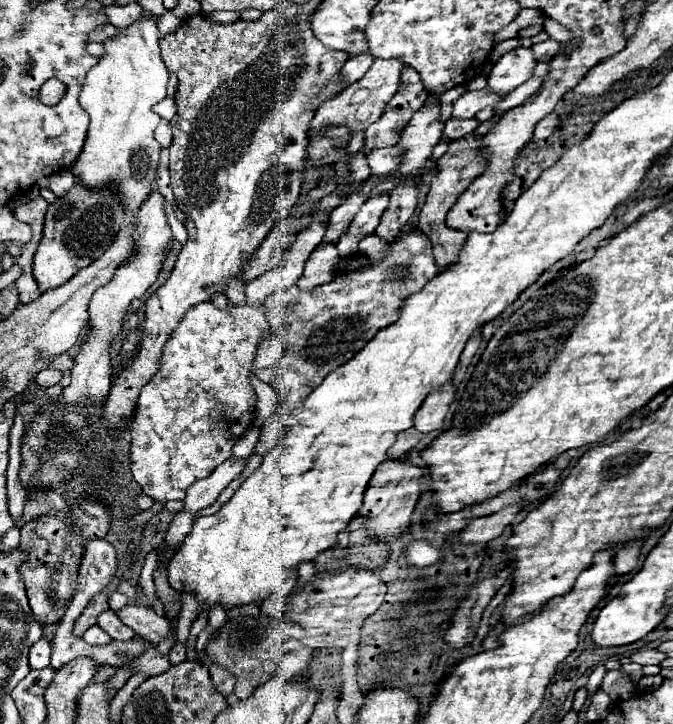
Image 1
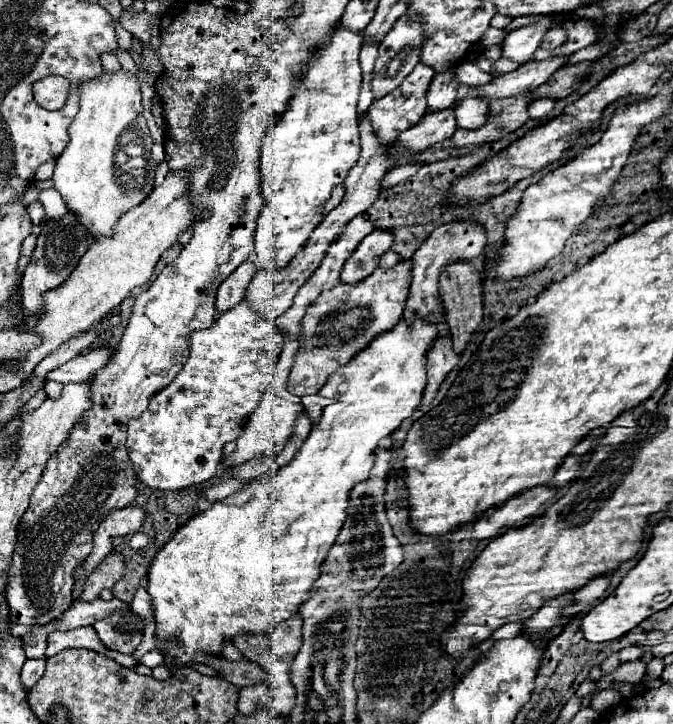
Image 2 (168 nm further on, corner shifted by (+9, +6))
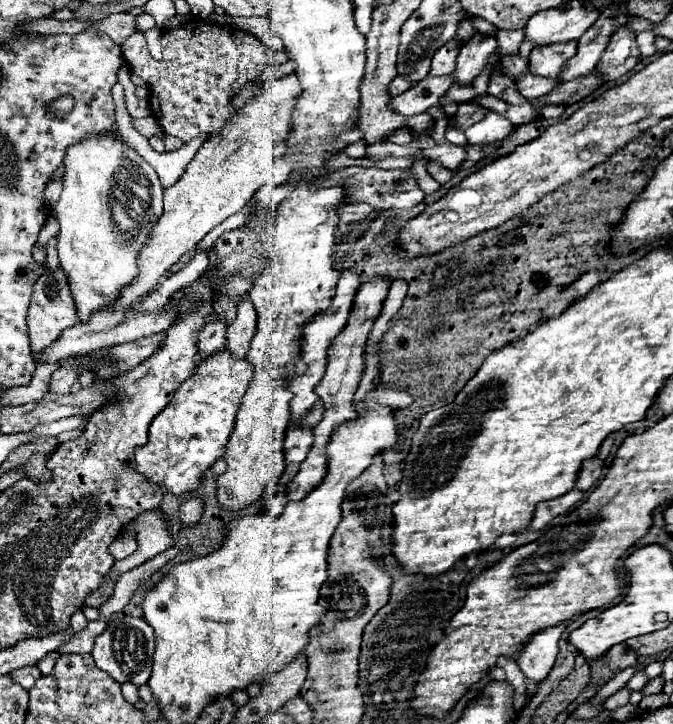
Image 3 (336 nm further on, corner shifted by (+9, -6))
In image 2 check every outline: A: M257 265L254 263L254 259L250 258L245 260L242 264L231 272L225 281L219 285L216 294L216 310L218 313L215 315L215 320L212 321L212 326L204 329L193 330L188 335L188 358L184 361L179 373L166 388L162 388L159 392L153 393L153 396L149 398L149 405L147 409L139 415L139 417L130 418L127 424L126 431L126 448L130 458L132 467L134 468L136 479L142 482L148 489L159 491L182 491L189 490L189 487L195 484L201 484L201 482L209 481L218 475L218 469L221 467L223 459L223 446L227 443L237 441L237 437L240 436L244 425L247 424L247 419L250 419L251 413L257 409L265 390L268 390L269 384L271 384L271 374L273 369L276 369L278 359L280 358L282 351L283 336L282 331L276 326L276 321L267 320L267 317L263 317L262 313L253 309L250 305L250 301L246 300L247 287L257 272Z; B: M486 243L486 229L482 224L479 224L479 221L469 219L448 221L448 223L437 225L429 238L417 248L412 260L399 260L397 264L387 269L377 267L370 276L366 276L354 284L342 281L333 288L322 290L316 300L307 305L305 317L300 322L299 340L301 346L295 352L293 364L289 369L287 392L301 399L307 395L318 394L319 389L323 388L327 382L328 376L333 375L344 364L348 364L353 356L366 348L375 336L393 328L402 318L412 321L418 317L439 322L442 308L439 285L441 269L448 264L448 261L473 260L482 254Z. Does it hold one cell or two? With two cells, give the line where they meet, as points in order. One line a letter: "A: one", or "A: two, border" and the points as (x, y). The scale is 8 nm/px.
A: two, border (245, 297), (228, 309), (218, 313)
B: two, border (413, 260), (409, 293), (406, 297), (402, 313), (403, 317)

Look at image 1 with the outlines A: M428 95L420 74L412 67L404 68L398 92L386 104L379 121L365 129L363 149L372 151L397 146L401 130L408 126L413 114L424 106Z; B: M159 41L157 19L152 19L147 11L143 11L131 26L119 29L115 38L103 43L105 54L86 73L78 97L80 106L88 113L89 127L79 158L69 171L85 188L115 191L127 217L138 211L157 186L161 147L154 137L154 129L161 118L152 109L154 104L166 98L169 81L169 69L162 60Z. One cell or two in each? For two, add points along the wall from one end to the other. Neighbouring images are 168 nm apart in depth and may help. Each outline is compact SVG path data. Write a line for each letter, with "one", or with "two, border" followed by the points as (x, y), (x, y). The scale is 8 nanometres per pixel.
A: one
B: one

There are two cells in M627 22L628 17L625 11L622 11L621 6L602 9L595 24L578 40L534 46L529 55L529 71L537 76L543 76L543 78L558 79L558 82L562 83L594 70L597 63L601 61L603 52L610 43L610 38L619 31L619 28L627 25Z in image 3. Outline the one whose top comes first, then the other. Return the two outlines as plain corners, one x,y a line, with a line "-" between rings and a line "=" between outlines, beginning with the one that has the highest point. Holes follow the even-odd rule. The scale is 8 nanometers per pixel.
621,6
600,10
600,16
595,24
578,38
577,54
567,61
558,82
568,82
596,69
610,43
610,38
619,31
619,28
627,25
627,22
628,17
=
578,40
534,46
529,55
529,71
543,78
558,79
567,61
577,54

